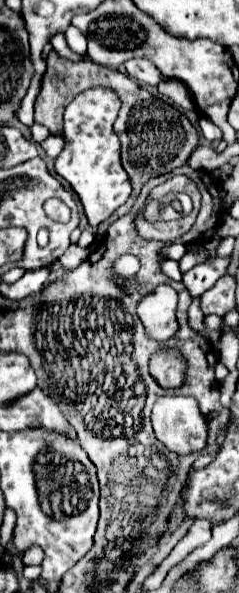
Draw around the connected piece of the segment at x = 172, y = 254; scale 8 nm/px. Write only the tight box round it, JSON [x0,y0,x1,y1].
[161,243,186,261]

